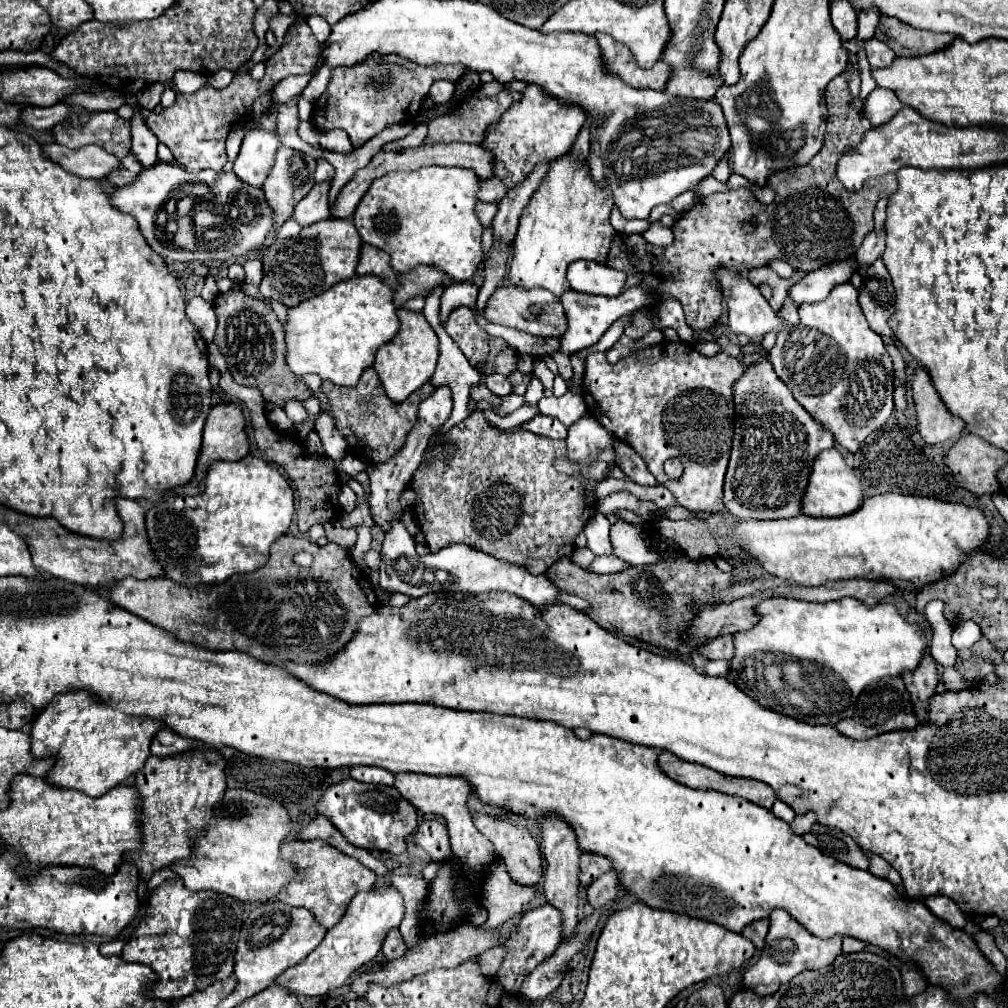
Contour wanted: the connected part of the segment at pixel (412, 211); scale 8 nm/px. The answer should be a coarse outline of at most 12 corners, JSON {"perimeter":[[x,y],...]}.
{"perimeter":[[465,167],[375,179],[365,243],[409,273],[483,263],[481,179]]}

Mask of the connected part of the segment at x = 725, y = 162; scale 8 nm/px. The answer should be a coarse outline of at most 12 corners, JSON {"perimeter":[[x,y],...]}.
{"perimeter":[[729,157],[721,159],[713,177],[719,181],[727,181],[731,175]]}

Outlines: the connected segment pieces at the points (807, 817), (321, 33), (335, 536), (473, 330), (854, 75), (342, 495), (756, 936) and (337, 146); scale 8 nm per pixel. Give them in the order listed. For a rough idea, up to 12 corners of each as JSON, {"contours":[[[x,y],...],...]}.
{"contours":[[[815,813],[797,815],[791,829],[797,835],[811,831]],[[319,15],[308,17],[307,23],[317,41],[325,43],[331,27]],[[323,523],[329,541],[347,551],[357,541],[355,529]],[[457,307],[445,329],[471,365],[487,357],[489,335],[469,307]],[[848,63],[850,73],[848,87],[852,97],[860,94],[861,78],[859,73]],[[343,485],[338,501],[343,511],[350,513],[357,504],[357,496]],[[769,919],[749,923],[741,933],[763,949]],[[333,129],[321,135],[327,151],[349,155],[355,151],[345,131]]]}

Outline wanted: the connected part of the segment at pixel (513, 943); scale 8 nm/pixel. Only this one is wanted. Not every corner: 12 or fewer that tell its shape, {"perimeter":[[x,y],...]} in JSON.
{"perimeter":[[559,909],[525,911],[505,941],[499,983],[517,993],[563,939]]}

